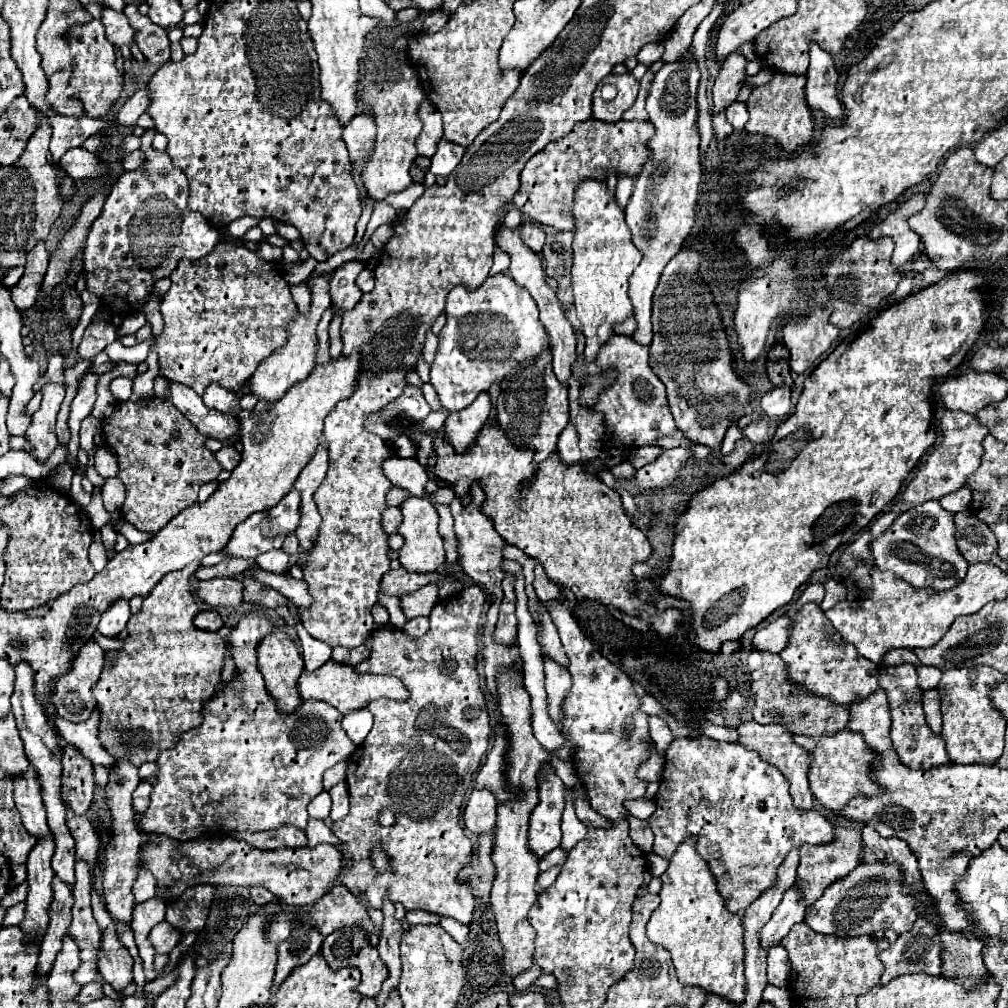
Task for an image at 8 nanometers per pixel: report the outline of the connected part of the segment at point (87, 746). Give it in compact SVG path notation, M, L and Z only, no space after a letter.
M98 710L82 724L66 724L66 720L62 720L60 716L54 716L56 728L60 732L60 736L72 744L74 748L78 748L78 752L90 760L94 766L100 764L104 768L112 768L114 758L110 758L110 754L106 754L106 750L102 750L98 738L96 738L96 728L98 728Z

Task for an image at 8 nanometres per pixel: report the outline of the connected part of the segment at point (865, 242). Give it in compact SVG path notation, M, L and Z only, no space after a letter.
M860 236L852 242L852 246L836 256L826 272L826 290L830 294L834 312L830 316L830 322L836 328L850 328L854 322L868 316L882 298L890 296L890 292L896 290L896 284L900 280L900 270L894 270L890 266L890 254L894 250L892 238L878 238L868 240L866 236Z

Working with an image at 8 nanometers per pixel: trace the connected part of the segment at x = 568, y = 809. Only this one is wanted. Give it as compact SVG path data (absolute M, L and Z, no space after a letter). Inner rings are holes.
M565 788L565 808L562 814L562 850L568 854L572 850L572 846L584 838L584 834L588 832L588 828L578 820L575 808L574 799L572 797L573 789Z

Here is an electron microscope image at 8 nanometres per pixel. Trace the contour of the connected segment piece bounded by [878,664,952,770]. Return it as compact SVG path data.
M912 664L880 666L878 680L880 680L880 686L888 694L888 702L892 710L890 738L892 738L892 744L900 762L912 770L932 770L938 766L950 766L952 762L946 752L946 742L942 740L940 734L934 734L930 726L926 724L924 710L922 710L922 688L918 686L916 668Z

